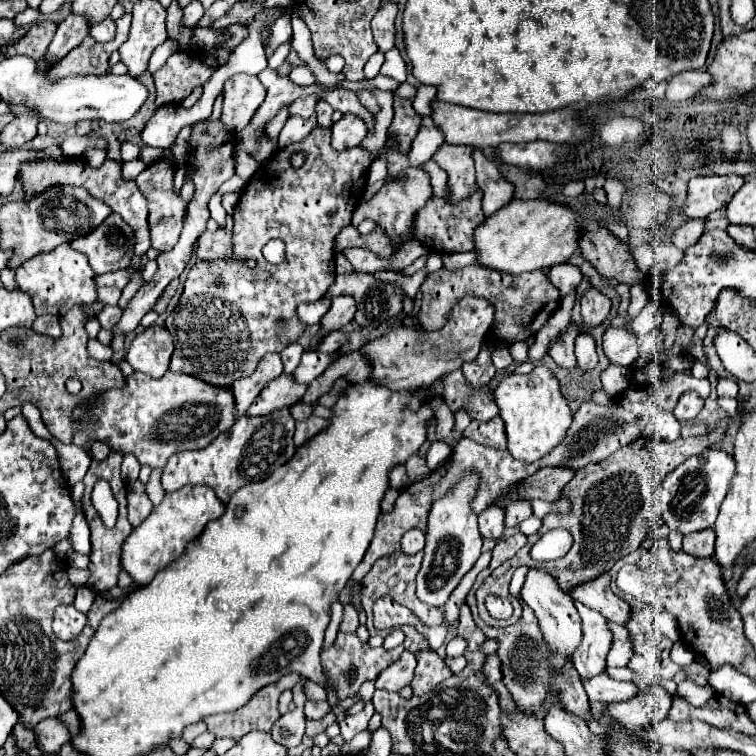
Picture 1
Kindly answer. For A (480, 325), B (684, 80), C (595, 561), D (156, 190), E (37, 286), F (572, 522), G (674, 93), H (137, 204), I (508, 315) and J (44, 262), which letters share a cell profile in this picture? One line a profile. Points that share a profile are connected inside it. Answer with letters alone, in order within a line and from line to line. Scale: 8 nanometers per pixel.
A
B G
C F
D
E J
H
I

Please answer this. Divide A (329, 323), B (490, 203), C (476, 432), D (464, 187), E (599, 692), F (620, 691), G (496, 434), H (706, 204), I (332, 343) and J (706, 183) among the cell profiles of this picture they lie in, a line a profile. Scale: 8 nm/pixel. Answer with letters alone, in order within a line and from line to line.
A
B
C G
D
E F
H J
I

